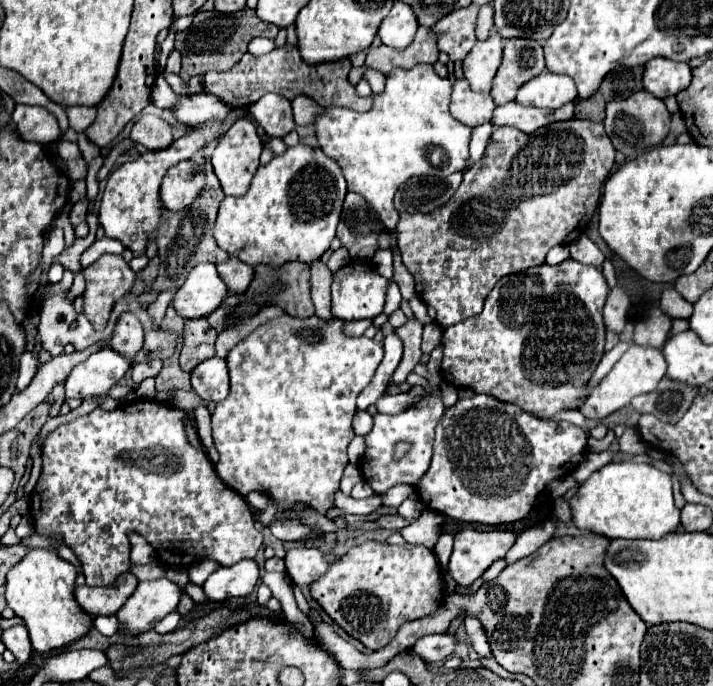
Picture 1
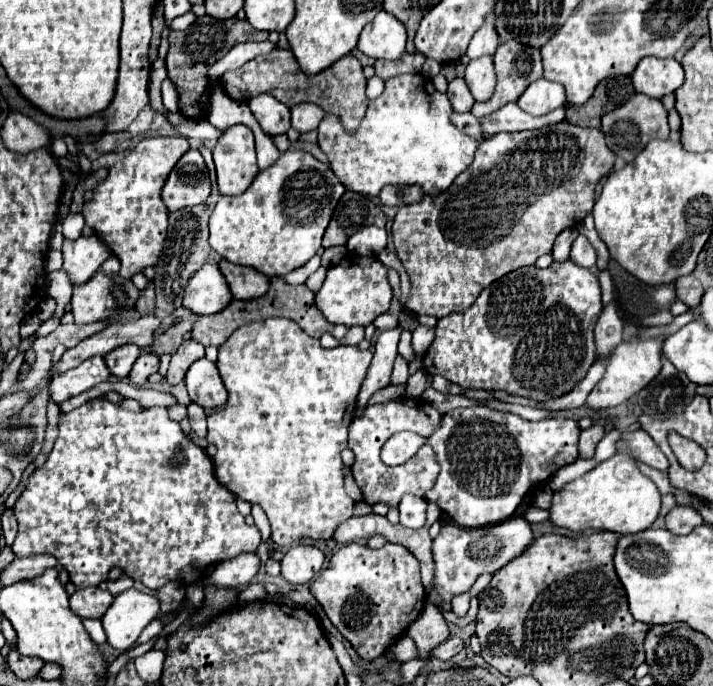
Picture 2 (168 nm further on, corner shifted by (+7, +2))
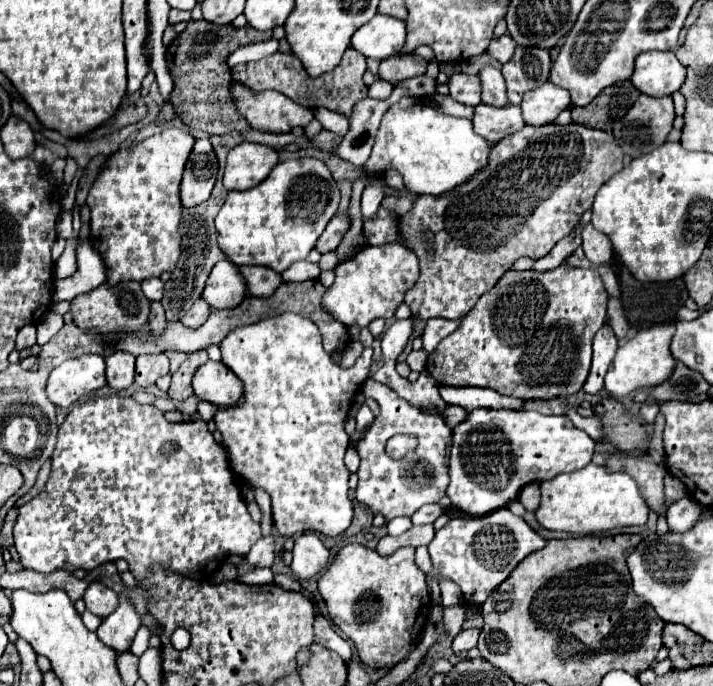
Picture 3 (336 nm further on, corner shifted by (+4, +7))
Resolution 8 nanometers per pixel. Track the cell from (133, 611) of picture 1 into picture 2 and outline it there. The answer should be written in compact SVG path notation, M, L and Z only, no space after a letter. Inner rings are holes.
M135 587L119 593L103 615L107 643L119 651L127 651L141 635L145 625L159 615L159 599Z

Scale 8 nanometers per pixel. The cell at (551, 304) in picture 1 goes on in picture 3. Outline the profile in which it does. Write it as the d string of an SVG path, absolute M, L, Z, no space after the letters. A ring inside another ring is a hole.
M560 264L548 272L506 272L466 314L460 326L448 334L428 356L426 370L438 384L480 386L520 400L552 400L576 394L590 372L592 338L606 322L608 294L596 270Z

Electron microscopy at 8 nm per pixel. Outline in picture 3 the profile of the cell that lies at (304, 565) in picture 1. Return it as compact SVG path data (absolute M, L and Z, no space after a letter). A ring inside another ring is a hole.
M316 534L298 536L292 552L294 552L294 560L290 568L298 580L308 580L316 576L320 570L326 568L330 556L328 548L322 544L322 540Z

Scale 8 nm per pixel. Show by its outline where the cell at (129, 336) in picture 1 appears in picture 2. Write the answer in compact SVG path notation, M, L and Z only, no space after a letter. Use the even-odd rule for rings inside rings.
M127 343L127 345L121 345L117 349L113 349L111 353L105 355L105 363L109 367L109 371L117 377L127 377L135 359L139 357L141 349L133 343Z

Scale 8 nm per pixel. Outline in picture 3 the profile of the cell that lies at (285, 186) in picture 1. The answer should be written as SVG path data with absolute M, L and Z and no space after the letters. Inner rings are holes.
M302 158L280 162L256 188L228 192L216 216L220 250L236 266L268 266L276 272L284 272L290 264L310 254L326 224L336 214L338 202L338 184L320 160Z

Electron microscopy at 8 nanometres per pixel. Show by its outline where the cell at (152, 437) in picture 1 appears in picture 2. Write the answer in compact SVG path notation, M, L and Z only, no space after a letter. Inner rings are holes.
M95 399L91 403L85 403L71 413L61 413L59 415L59 437L55 439L55 445L47 457L47 461L35 469L29 477L29 483L21 497L17 499L15 505L15 517L19 521L19 533L13 543L13 553L19 557L31 555L31 553L51 553L59 559L59 563L69 571L71 581L75 587L89 587L89 585L99 585L107 581L107 573L113 567L123 569L131 579L141 581L149 589L159 589L167 585L169 581L179 581L179 583L191 583L195 575L201 575L207 571L207 565L221 563L223 559L233 559L235 555L247 551L255 551L261 543L261 533L257 527L251 527L245 523L245 517L237 511L235 505L235 495L225 489L213 471L211 459L203 453L201 447L197 447L191 439L187 439L179 427L177 421L169 419L169 409L167 407L151 407L143 409L139 413L125 411L107 399Z

